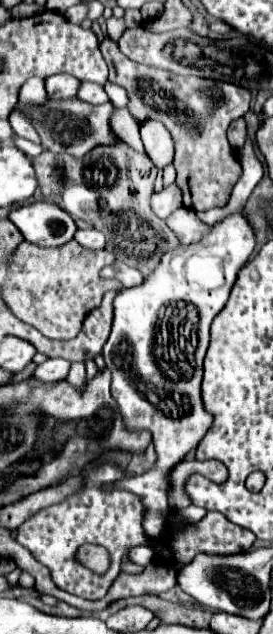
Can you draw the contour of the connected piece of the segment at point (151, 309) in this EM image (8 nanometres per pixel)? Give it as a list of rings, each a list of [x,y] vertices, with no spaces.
[[[244,212],[230,214],[230,216],[226,216],[224,220],[216,222],[216,224],[210,228],[210,232],[202,236],[200,242],[188,244],[188,246],[178,246],[178,248],[172,248],[172,250],[168,250],[166,254],[162,254],[162,256],[160,256],[160,262],[156,264],[156,268],[144,278],[144,282],[142,282],[140,286],[122,288],[122,290],[116,294],[116,298],[114,298],[114,322],[112,322],[112,332],[110,332],[108,342],[106,342],[104,348],[102,348],[104,362],[106,362],[106,366],[108,366],[110,372],[112,372],[112,396],[114,396],[114,400],[120,404],[120,412],[122,412],[124,422],[126,422],[126,426],[128,426],[130,430],[142,430],[142,428],[146,428],[146,430],[152,432],[152,436],[154,436],[154,450],[156,450],[156,456],[158,456],[158,460],[156,460],[156,464],[154,464],[152,470],[148,470],[148,472],[144,472],[144,474],[140,474],[140,476],[132,476],[132,478],[128,478],[128,480],[120,480],[118,484],[120,484],[120,488],[126,488],[126,490],[130,490],[130,492],[134,492],[134,494],[138,494],[138,496],[142,498],[144,506],[148,508],[148,518],[144,520],[144,528],[146,528],[146,532],[148,532],[150,536],[160,536],[160,534],[164,534],[164,528],[166,528],[166,526],[162,524],[160,514],[162,514],[162,510],[166,510],[166,506],[168,506],[168,490],[170,490],[170,480],[168,480],[168,478],[170,478],[172,468],[174,468],[178,462],[182,462],[184,456],[186,456],[190,450],[194,450],[194,448],[198,446],[198,442],[204,438],[204,434],[206,434],[208,428],[212,426],[212,416],[204,410],[202,398],[200,398],[202,360],[204,360],[204,354],[206,354],[208,342],[210,342],[210,324],[212,324],[212,320],[216,318],[216,314],[226,306],[228,296],[230,296],[230,290],[232,290],[232,286],[234,286],[234,282],[236,282],[236,274],[240,272],[240,268],[242,268],[242,266],[248,262],[248,258],[252,256],[254,246],[256,246],[256,236],[254,236],[254,230],[250,228],[250,224],[248,224]]]

